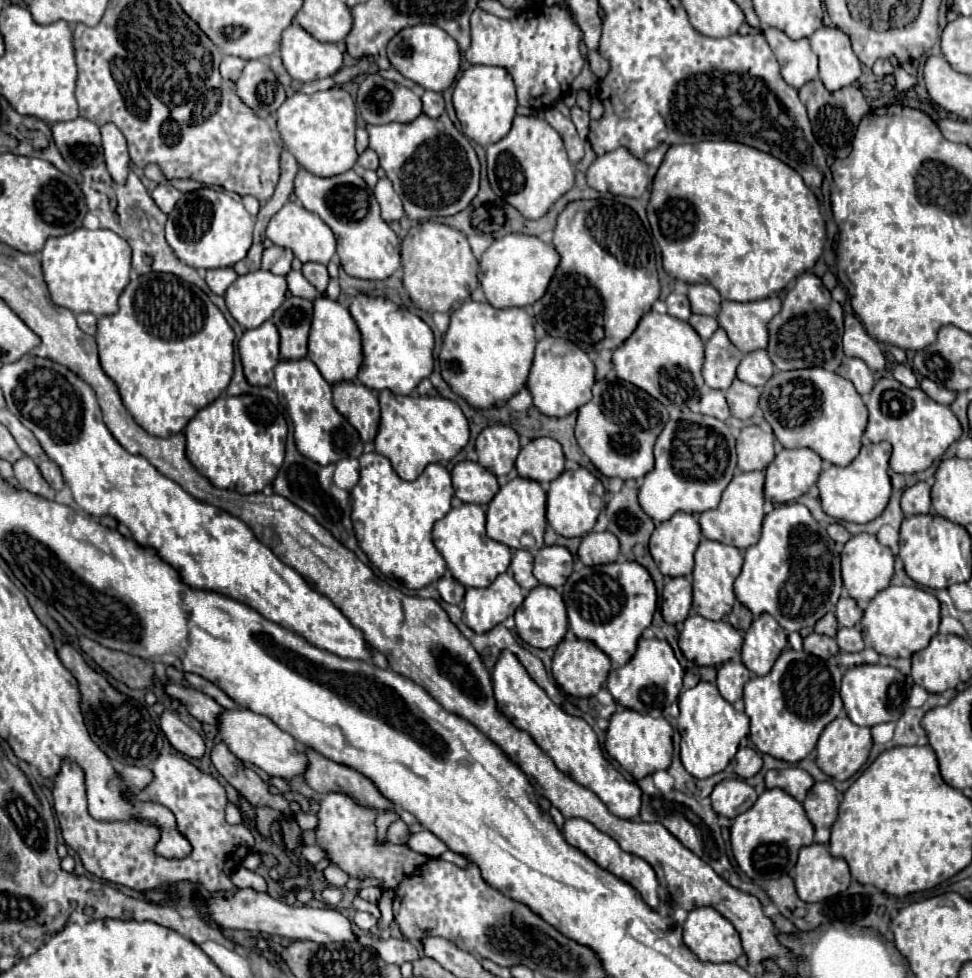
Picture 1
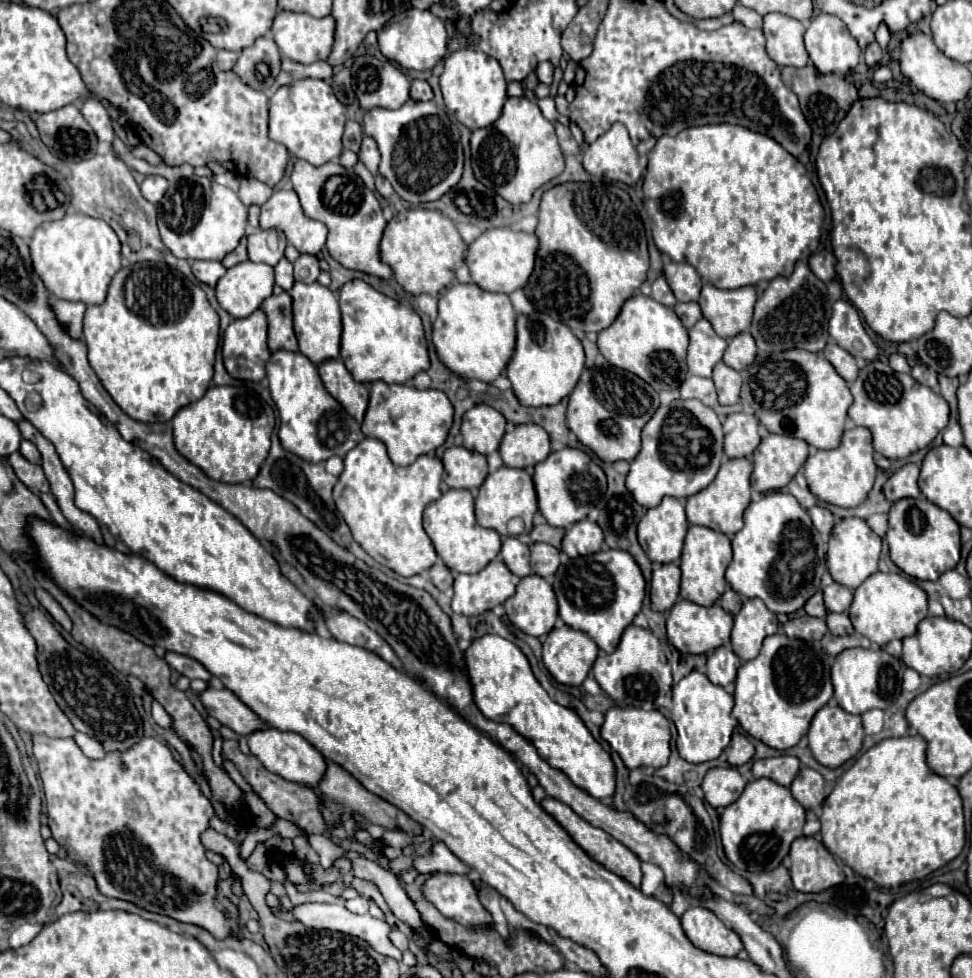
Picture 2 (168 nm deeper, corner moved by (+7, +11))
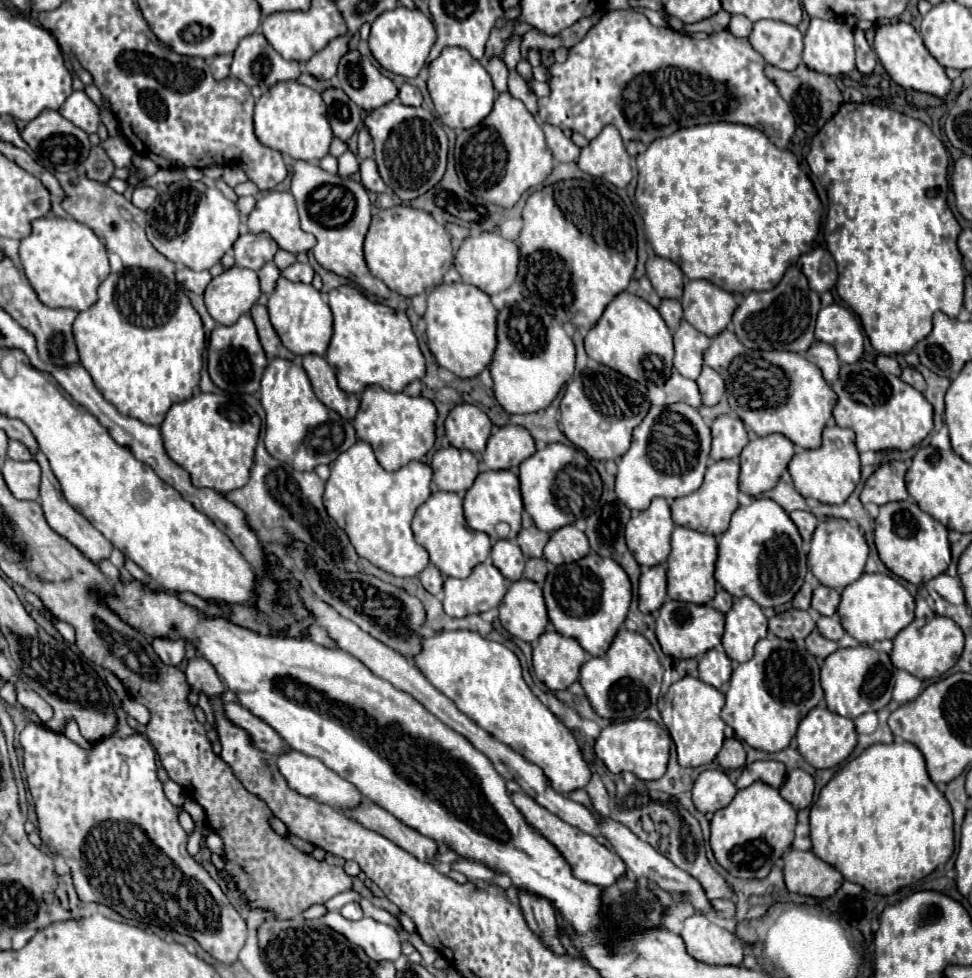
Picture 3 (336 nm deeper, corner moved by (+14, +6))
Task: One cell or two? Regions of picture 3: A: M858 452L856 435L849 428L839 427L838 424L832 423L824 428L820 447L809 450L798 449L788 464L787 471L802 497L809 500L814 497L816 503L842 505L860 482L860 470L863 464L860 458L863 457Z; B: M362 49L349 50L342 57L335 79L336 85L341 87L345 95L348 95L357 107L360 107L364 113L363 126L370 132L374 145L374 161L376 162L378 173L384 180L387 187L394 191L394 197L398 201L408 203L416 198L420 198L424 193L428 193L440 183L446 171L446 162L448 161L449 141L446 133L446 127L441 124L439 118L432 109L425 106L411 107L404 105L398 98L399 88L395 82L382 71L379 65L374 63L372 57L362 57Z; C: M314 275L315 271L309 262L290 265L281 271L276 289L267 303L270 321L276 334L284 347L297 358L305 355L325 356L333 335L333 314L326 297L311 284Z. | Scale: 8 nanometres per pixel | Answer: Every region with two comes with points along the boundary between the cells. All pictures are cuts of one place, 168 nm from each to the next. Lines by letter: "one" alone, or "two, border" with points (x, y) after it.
A: one
B: two, border (396, 98), (380, 106), (364, 113)
C: two, border (280, 276), (294, 282), (310, 284)

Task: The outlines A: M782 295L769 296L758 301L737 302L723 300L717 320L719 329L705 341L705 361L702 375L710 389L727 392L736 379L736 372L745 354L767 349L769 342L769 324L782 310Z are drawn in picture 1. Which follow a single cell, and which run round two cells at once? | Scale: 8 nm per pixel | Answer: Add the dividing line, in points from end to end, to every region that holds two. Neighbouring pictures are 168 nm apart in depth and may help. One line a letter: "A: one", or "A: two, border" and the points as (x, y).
A: two, border (719, 327), (721, 326), (727, 334), (727, 338), (745, 353)

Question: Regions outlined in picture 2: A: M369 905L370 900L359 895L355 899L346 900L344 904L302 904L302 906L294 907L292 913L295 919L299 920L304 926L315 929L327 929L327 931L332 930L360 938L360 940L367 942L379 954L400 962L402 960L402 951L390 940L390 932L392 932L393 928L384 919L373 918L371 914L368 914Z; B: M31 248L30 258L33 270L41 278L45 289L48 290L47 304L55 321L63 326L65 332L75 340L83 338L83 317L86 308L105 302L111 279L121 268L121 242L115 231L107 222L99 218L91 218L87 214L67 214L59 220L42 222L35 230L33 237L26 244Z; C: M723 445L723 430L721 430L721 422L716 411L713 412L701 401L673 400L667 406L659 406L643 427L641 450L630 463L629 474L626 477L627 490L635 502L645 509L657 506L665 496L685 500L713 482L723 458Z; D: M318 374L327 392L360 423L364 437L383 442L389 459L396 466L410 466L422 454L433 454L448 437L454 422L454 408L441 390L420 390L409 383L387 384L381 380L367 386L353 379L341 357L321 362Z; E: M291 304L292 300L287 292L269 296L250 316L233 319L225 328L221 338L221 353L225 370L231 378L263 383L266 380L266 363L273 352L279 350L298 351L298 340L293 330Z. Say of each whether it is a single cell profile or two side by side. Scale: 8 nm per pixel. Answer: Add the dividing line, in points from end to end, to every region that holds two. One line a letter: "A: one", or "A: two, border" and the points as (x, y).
A: two, border (343, 905), (354, 913), (367, 914)
B: two, border (49, 294), (61, 299), (82, 301), (87, 306)
C: one
D: two, border (369, 386), (369, 397), (361, 423)
E: two, border (260, 308), (266, 316), (267, 346), (272, 352)

